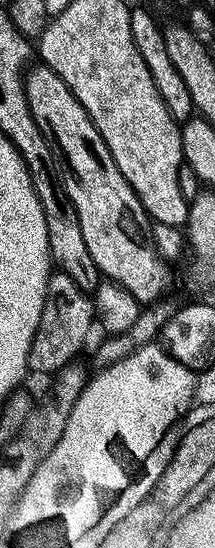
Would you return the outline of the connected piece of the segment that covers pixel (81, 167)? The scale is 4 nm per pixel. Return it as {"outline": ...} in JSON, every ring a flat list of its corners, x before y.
{"outline":[[36,67,24,73,27,106,31,106,31,118,35,118,35,126,39,126,43,138,47,138,47,146,51,146,67,198,71,198,75,214,79,214,83,242,87,242,95,266,104,279,123,286,123,290,128,290,142,306,158,303,173,284,173,272,147,235,144,206,131,190,127,178,123,178,119,166,115,166,107,142,103,142,99,130,95,130,87,110,83,110,75,94,71,94,67,82,63,82,55,70]]}

